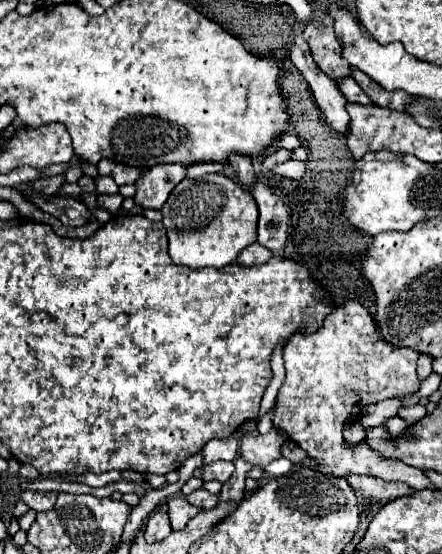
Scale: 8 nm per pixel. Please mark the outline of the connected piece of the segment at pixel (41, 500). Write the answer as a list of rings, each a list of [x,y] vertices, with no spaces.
[[[26,490],[22,492],[22,500],[36,512],[40,510],[50,510],[56,502],[56,492],[32,492],[32,490]]]

